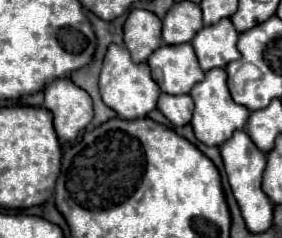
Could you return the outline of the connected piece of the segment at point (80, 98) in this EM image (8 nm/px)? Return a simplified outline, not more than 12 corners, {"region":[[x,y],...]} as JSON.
{"region":[[70,78],[46,86],[56,134],[74,140],[92,120],[92,100]]}

